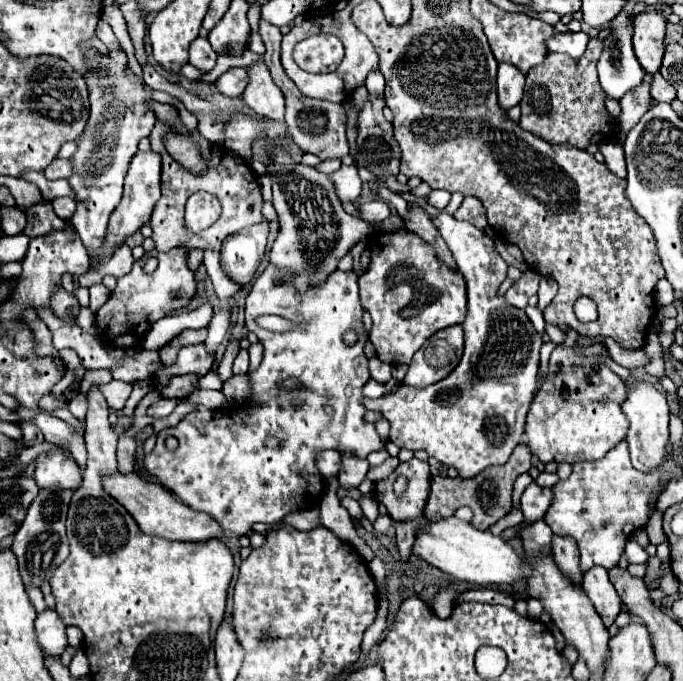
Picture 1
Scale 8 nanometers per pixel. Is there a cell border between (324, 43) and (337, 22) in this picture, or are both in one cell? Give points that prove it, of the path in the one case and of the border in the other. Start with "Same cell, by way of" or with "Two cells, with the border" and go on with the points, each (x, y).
Two cells, with the border (338, 68), (344, 58), (344, 46), (339, 38), (334, 37), (334, 34), (312, 35), (312, 37), (307, 38), (305, 41), (297, 43), (297, 45)

